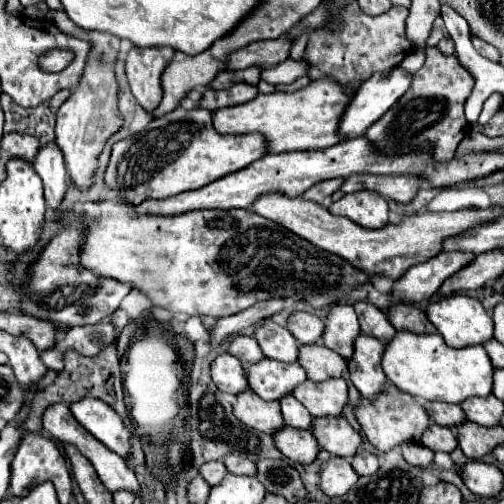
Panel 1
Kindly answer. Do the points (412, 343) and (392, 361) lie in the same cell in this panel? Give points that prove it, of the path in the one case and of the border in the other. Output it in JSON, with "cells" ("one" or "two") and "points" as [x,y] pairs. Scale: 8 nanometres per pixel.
{"cells":"one","points":[[400,354]]}

